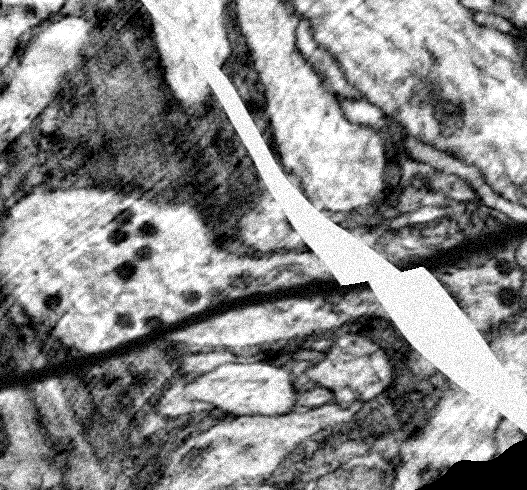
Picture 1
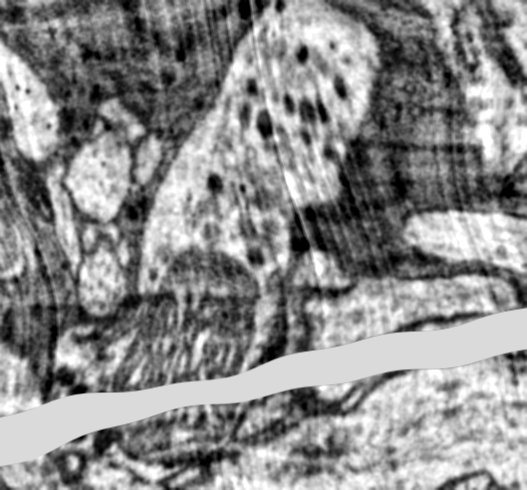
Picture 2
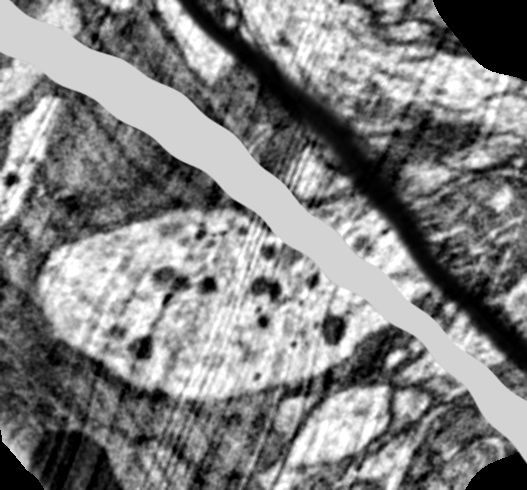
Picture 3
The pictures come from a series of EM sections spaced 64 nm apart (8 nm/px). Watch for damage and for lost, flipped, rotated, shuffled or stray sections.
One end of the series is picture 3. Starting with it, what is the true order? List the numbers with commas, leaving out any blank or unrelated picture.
3, 1, 2

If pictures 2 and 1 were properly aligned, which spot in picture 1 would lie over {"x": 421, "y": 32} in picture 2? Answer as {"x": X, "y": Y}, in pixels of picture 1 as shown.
{"x": 4, "y": 183}

